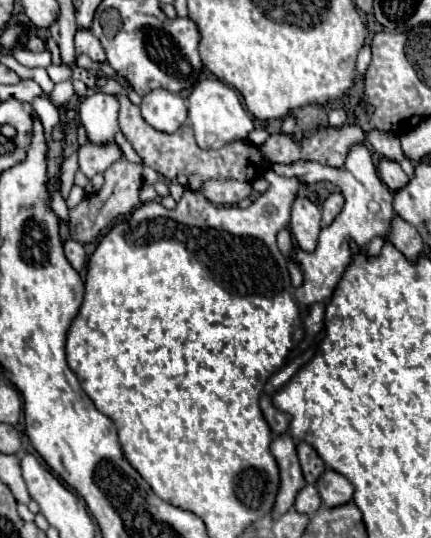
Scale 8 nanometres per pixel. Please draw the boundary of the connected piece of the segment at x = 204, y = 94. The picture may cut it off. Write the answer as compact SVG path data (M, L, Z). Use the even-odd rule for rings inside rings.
M204 79L192 89L188 97L188 125L194 129L196 143L202 149L220 149L238 139L246 139L254 129L254 123L244 111L238 93L218 79Z

